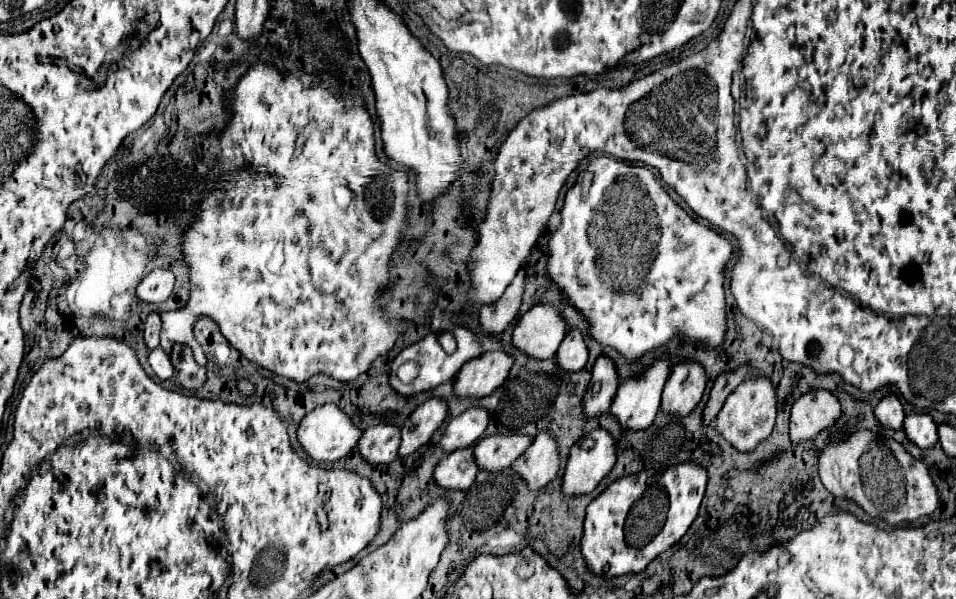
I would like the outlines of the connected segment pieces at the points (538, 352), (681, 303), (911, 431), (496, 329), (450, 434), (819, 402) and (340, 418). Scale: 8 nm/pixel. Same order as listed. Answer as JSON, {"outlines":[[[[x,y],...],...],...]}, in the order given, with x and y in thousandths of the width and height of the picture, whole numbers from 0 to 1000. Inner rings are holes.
{"outlines":[[[[561,506],[556,509],[542,536],[538,559],[536,559],[536,573],[538,579],[546,583],[552,596],[561,596],[561,599],[575,599],[582,593],[584,576],[588,573],[590,559],[592,559],[592,533],[588,526],[590,506]]],[[[626,262],[617,269],[615,282],[607,289],[603,309],[594,319],[588,366],[594,369],[594,412],[596,412],[596,459],[592,462],[592,449],[579,449],[579,442],[588,442],[588,412],[579,412],[579,406],[588,406],[588,376],[579,386],[573,402],[573,459],[582,469],[592,492],[592,499],[603,509],[617,536],[619,559],[630,573],[649,586],[659,606],[667,603],[674,589],[697,579],[705,556],[715,559],[715,566],[724,566],[728,573],[736,573],[741,579],[755,576],[755,563],[759,553],[759,516],[757,516],[757,446],[764,432],[766,409],[747,382],[732,376],[726,362],[713,349],[692,312],[692,306],[684,295],[684,285],[676,275],[659,275],[657,269],[646,269],[640,262]],[[655,316],[655,326],[640,329],[644,319]],[[621,336],[621,362],[603,369],[600,382],[600,349],[619,349]],[[686,349],[690,399],[682,409],[682,376],[680,352]],[[617,372],[621,382],[621,406],[613,389],[617,389]]],[[[954,689],[946,699],[948,726],[954,740],[958,740],[962,750],[973,746],[981,736],[981,710],[977,706],[975,693],[971,689]]],[[[550,442],[538,462],[538,469],[529,479],[525,496],[513,509],[504,509],[502,516],[502,549],[508,556],[525,556],[531,539],[542,526],[546,509],[546,489],[550,472]]],[[[492,679],[477,699],[473,699],[467,713],[467,726],[460,736],[460,746],[471,756],[475,750],[490,746],[500,736],[500,730],[508,720],[513,706],[513,686],[506,679]]],[[[854,649],[837,659],[828,676],[826,730],[828,740],[841,740],[858,720],[872,710],[879,696],[879,669],[866,649]]],[[[339,673],[335,679],[331,679],[328,686],[324,686],[316,706],[314,706],[314,716],[312,716],[312,730],[314,730],[314,743],[316,750],[320,753],[320,760],[337,776],[337,773],[347,773],[360,760],[364,760],[377,736],[379,730],[379,716],[366,699],[364,689],[360,689],[354,676],[349,673]]]]}

